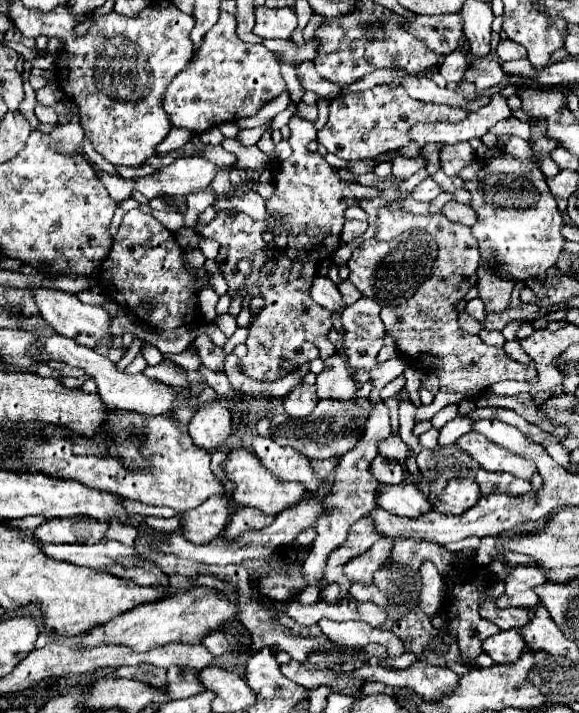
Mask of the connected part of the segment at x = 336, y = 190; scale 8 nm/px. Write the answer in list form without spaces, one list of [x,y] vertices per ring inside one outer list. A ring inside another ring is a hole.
[[[294,113],[289,120],[288,127],[290,131],[293,131],[293,142],[290,142],[290,145],[293,145],[293,152],[291,158],[277,164],[275,192],[265,202],[267,212],[279,212],[285,218],[283,220],[269,218],[267,222],[263,222],[263,220],[253,220],[243,212],[237,212],[235,218],[229,218],[227,212],[217,212],[217,218],[211,224],[199,226],[199,234],[203,238],[213,238],[221,244],[217,264],[219,264],[219,270],[223,272],[223,278],[229,284],[229,296],[233,298],[235,294],[243,294],[243,296],[249,294],[249,296],[261,296],[267,302],[267,306],[261,310],[261,314],[249,326],[249,336],[245,342],[247,356],[239,360],[241,372],[253,380],[279,380],[279,378],[283,378],[285,374],[279,368],[281,360],[295,360],[295,364],[303,364],[303,362],[311,362],[311,360],[319,358],[315,338],[329,334],[331,312],[327,312],[327,308],[323,308],[311,300],[309,288],[311,288],[311,280],[313,280],[313,274],[317,272],[319,262],[333,254],[333,250],[335,250],[333,244],[339,244],[339,238],[335,234],[331,234],[329,230],[341,230],[343,228],[343,224],[345,224],[343,214],[351,204],[355,204],[355,198],[379,194],[375,188],[365,188],[359,184],[343,182],[339,178],[337,170],[331,168],[321,154],[317,154],[317,152],[311,154],[307,150],[307,142],[315,140],[315,134],[317,134],[313,122],[303,120],[302,116]],[[265,228],[271,228],[275,232],[273,258],[271,258],[271,246],[265,244],[263,236],[261,236]]]

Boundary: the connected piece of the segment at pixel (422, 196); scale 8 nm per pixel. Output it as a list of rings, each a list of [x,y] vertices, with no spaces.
[[[429,176],[427,180],[423,180],[415,190],[413,190],[413,198],[417,202],[431,202],[437,194],[441,194],[441,188],[433,182],[433,178]]]

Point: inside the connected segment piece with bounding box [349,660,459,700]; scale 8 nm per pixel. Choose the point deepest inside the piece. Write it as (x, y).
(428, 682)

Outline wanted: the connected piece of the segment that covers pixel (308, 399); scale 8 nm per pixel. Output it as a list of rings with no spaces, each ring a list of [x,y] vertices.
[[[307,384],[295,386],[283,398],[283,406],[291,418],[305,418],[307,414],[311,414],[311,410],[315,408],[317,402],[319,402],[319,398],[317,398],[315,386],[307,386]]]

